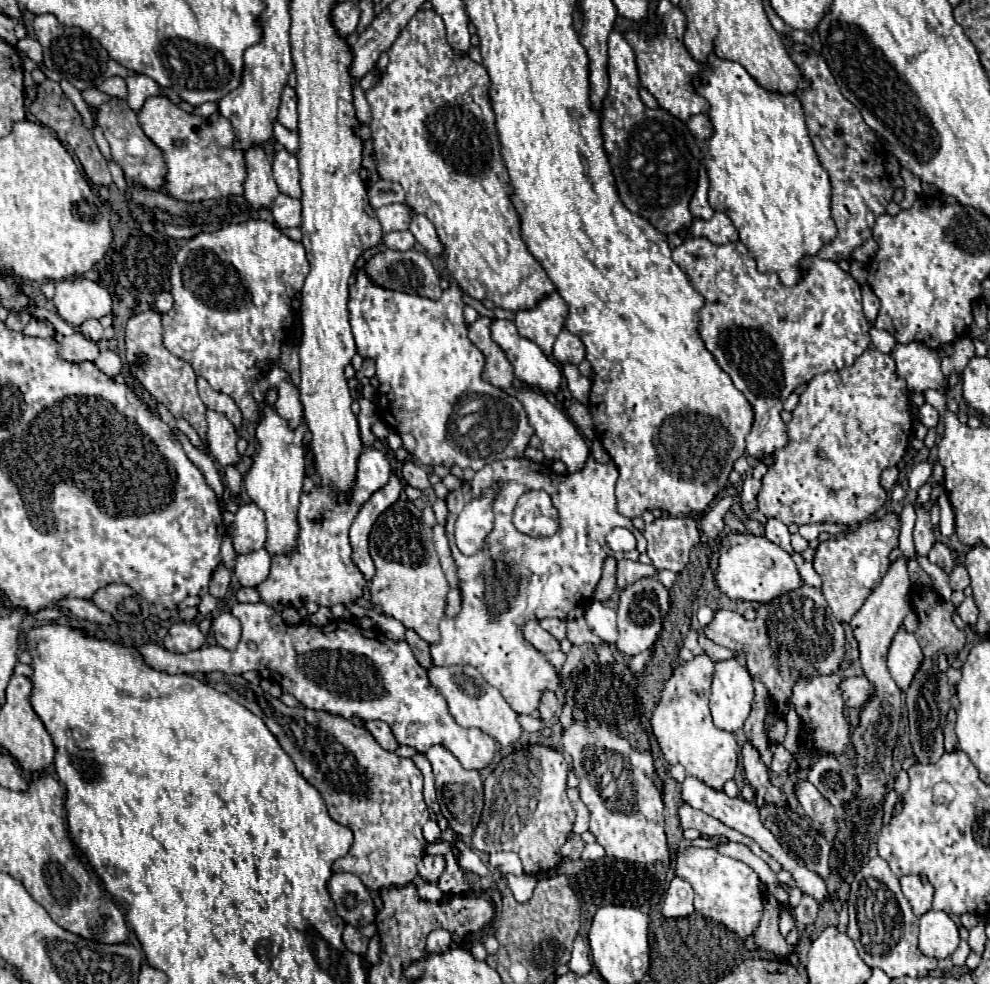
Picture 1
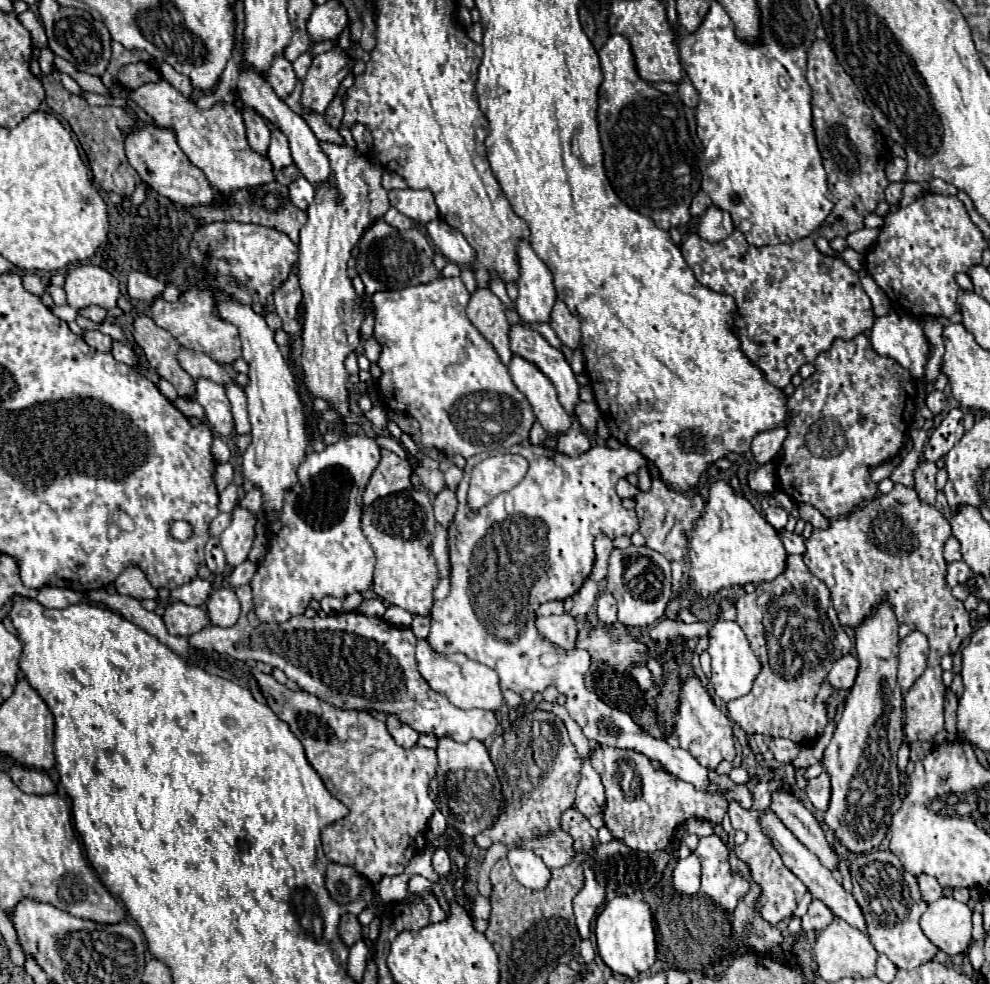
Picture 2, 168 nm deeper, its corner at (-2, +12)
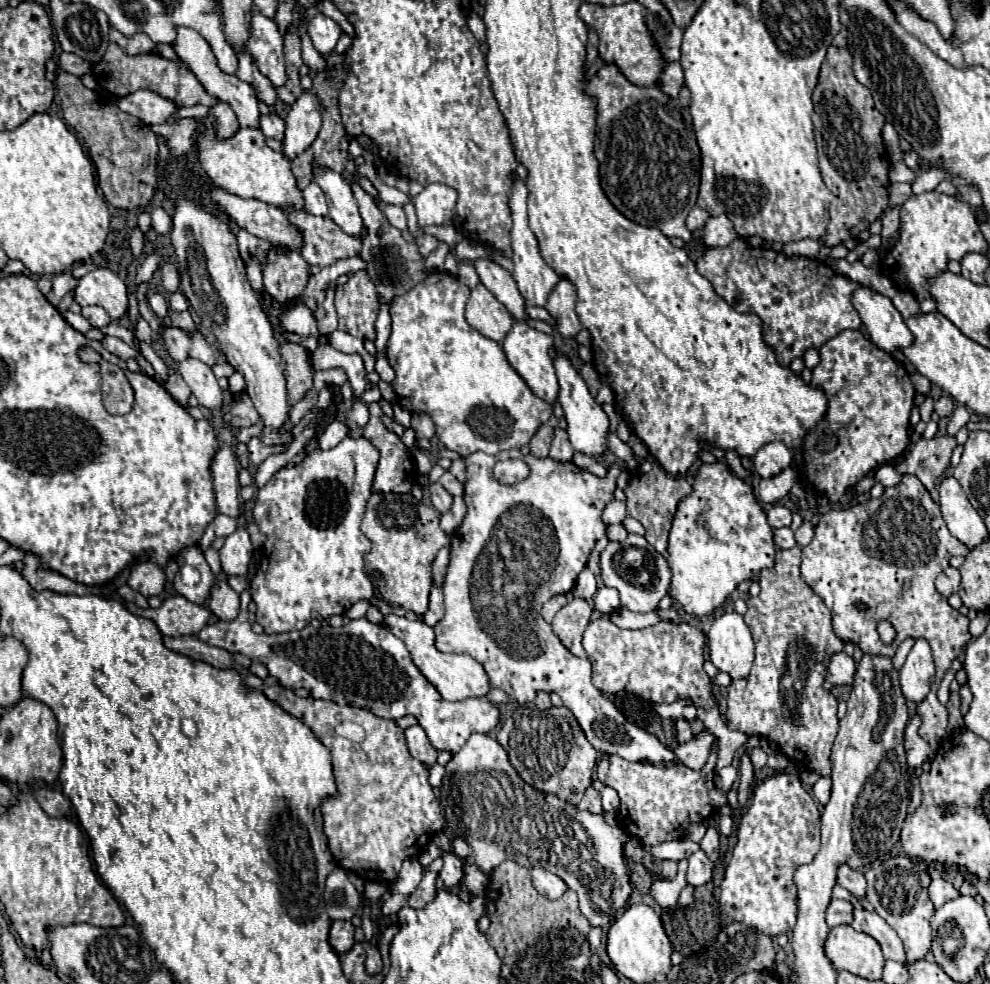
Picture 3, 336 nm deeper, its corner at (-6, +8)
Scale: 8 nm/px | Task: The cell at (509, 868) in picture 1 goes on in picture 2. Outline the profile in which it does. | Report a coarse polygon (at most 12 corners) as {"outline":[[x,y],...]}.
{"outline":[[510,848],[522,886],[544,890],[550,868],[534,852]]}

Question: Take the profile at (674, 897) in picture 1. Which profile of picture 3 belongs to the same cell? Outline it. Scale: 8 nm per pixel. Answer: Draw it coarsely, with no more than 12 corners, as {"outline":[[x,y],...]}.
{"outline":[[702,850],[688,858],[688,884],[712,880],[712,862]]}

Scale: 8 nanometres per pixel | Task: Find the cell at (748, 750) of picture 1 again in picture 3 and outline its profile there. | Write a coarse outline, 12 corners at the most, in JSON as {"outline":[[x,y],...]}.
{"outline":[[848,864],[838,866],[838,884],[864,898],[866,880]]}

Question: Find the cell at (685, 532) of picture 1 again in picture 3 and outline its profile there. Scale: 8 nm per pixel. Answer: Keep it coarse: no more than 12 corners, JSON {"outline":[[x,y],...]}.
{"outline":[[640,462],[626,490],[628,516],[668,556],[668,536],[686,478]]}

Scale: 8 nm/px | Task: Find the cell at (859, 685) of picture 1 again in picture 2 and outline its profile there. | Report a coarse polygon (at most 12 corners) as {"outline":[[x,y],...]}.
{"outline":[[852,654],[834,662],[828,682],[836,690],[852,688],[858,660]]}

